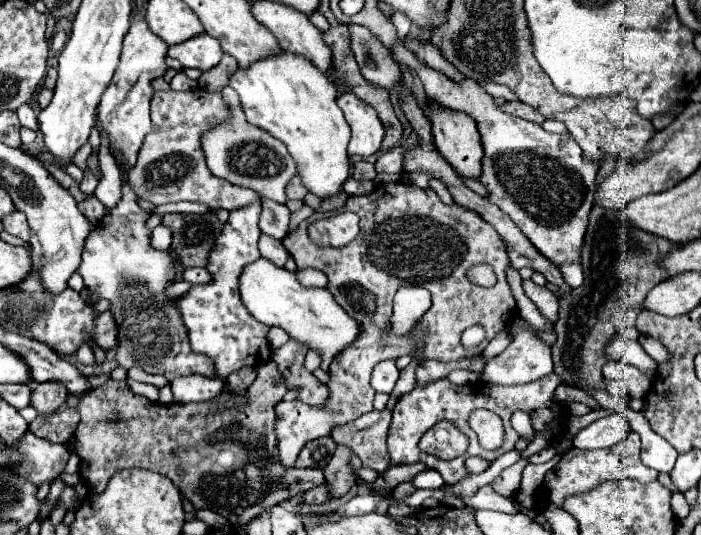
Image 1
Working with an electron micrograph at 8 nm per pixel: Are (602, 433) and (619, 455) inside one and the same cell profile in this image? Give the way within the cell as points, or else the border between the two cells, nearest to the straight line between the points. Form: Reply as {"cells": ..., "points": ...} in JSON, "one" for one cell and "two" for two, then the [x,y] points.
{"cells":"two","points":[[573,447],[579,449],[604,449],[615,445],[619,445],[619,443],[626,437],[626,434],[628,434],[628,432],[630,432],[631,429]]}

